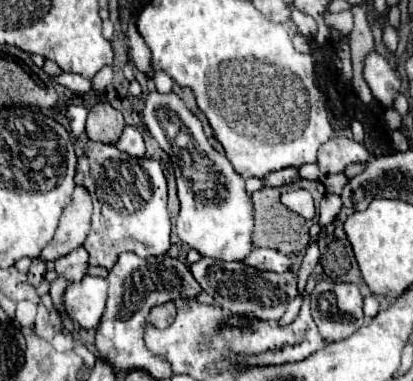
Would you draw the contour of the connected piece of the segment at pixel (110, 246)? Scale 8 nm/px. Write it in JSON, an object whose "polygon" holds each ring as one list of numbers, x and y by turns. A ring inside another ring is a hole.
{"polygon":[[68,107,70,129,74,135,74,149,78,157,76,185,82,185,94,203,90,233,84,241,90,253,90,265,102,265,110,269,118,255,132,251,140,257,158,257,170,249,170,213,168,213,168,193,166,177,158,161,154,167,150,161,140,161,120,151,116,145,94,143,86,137,86,107]]}

